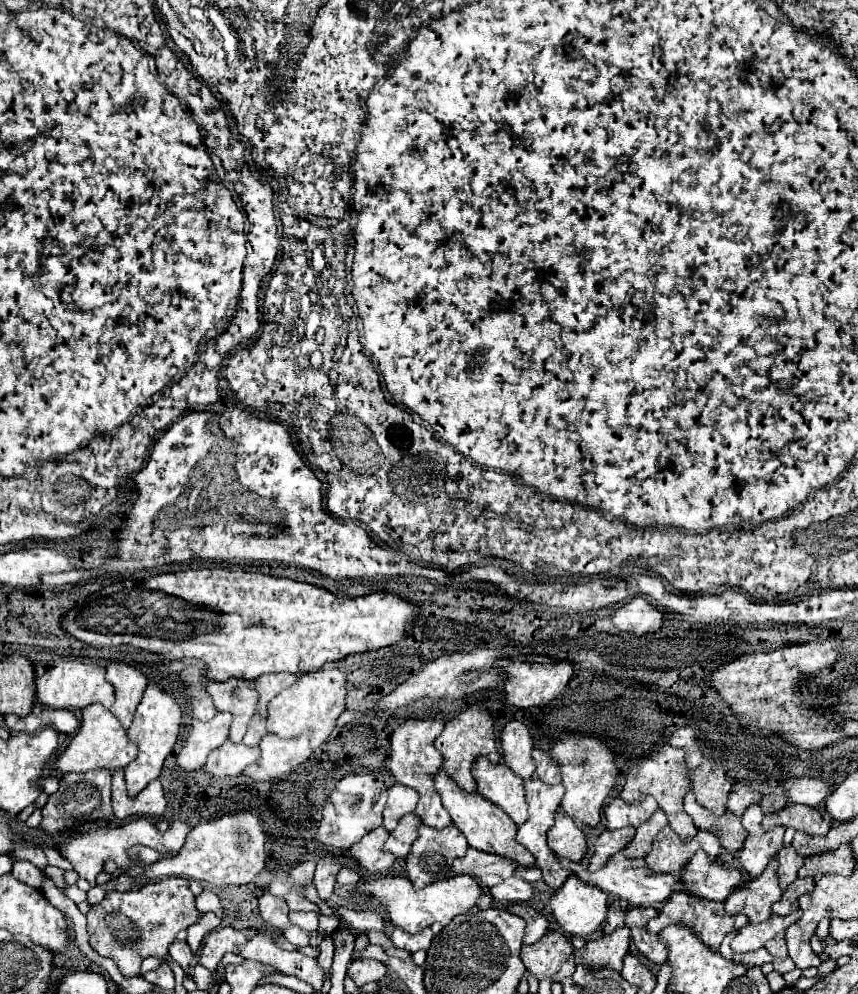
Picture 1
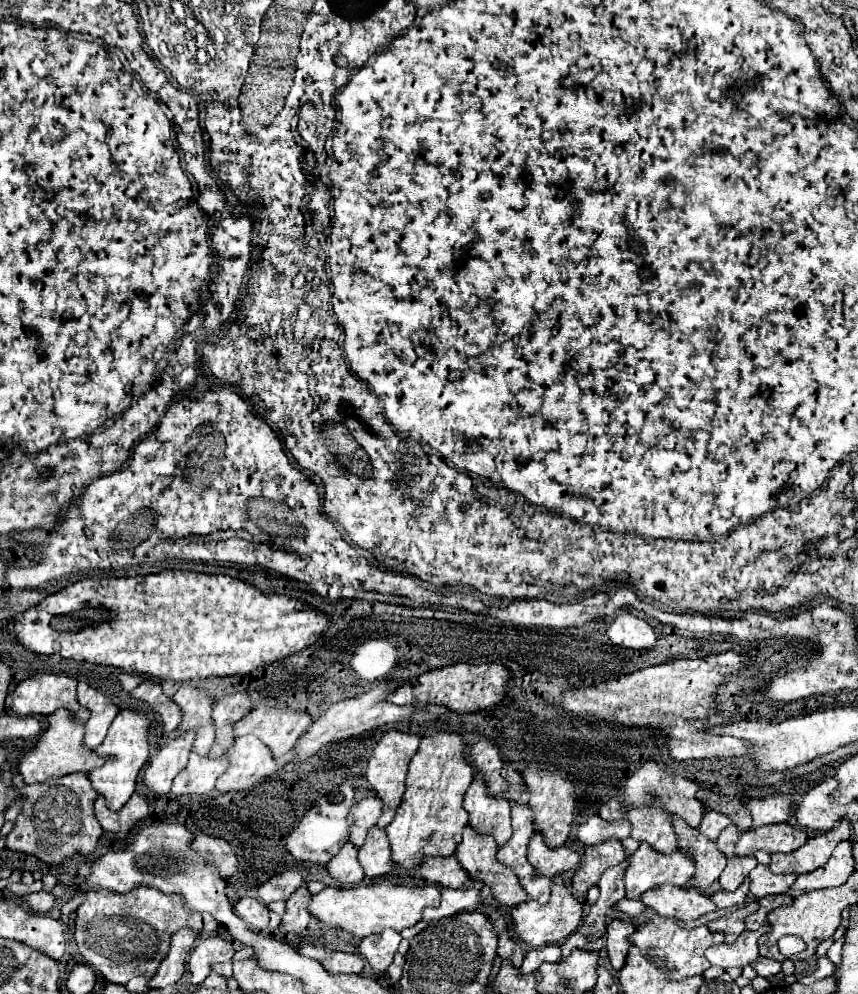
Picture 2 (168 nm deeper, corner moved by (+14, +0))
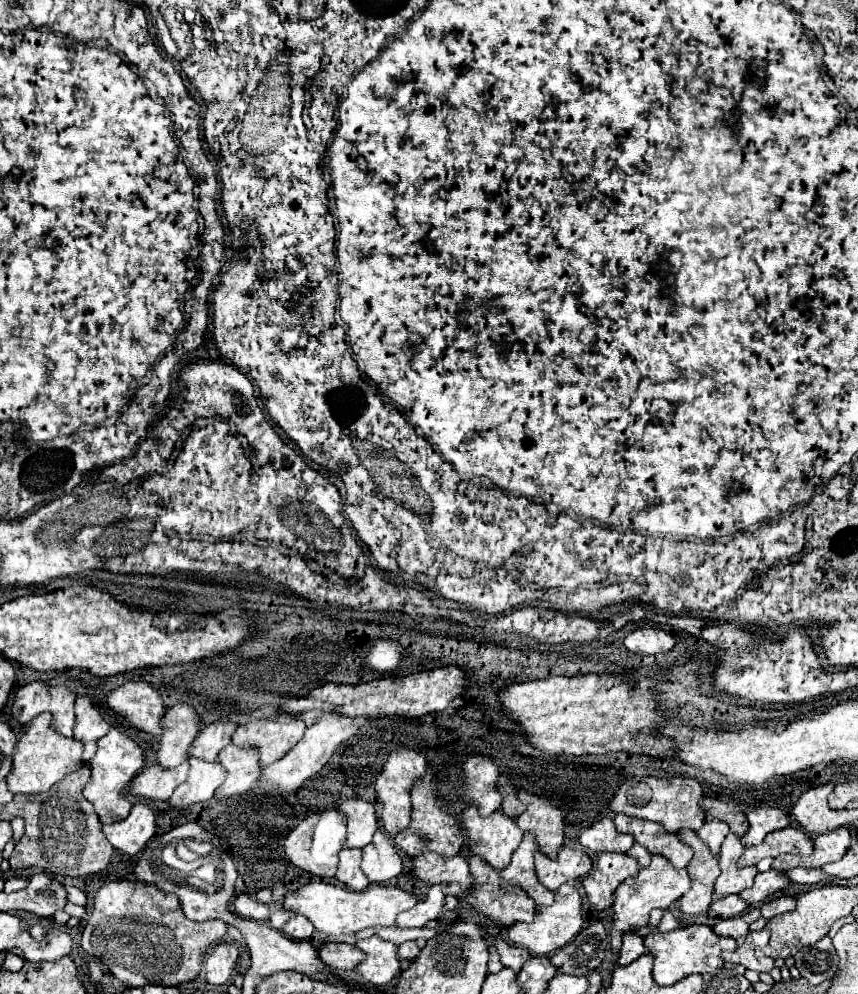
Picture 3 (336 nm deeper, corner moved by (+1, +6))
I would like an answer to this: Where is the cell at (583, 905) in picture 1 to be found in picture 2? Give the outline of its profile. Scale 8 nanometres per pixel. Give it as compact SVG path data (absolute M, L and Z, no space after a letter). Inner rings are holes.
M552 884L550 890L552 890L552 896L546 906L540 906L538 902L530 900L530 902L524 902L524 906L512 908L512 912L508 914L510 930L514 932L514 938L526 942L532 948L562 942L564 938L568 938L570 934L576 932L576 928L580 926L580 920L582 920L582 904L568 892L568 888L564 884Z

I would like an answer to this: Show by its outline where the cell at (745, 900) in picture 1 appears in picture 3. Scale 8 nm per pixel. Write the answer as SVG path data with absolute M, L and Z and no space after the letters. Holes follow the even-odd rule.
M753 908L753 910L737 916L737 918L721 920L719 924L713 926L713 930L715 930L719 936L731 936L731 938L735 938L737 944L743 944L747 932L749 932L749 924L751 924L753 920L757 920L757 918L759 918L759 910Z

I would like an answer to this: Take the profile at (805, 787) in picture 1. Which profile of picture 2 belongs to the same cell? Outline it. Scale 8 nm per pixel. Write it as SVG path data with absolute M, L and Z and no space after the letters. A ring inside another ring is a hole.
M776 796L768 800L750 800L746 808L750 810L750 816L752 816L752 826L750 826L752 830L766 824L786 822L788 816L792 814L792 804L788 796Z

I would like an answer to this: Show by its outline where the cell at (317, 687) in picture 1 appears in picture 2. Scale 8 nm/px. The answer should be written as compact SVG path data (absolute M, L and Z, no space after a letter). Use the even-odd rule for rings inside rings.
M258 706L234 724L234 736L256 736L270 748L272 756L278 760L290 756L292 746L304 734L310 722L310 716L304 712Z

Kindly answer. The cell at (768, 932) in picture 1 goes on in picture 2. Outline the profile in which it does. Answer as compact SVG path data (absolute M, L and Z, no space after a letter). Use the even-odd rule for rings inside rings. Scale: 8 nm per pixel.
M762 926L754 932L744 930L744 934L734 942L734 944L722 944L722 946L712 946L712 950L706 950L706 958L712 966L720 968L744 968L750 966L752 962L758 960L758 938L766 934L770 926Z

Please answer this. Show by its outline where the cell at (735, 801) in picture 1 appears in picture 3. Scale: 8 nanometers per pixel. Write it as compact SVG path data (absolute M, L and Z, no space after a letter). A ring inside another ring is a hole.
M713 818L707 820L703 824L703 828L697 832L697 836L707 842L707 846L711 848L711 852L719 852L721 842L725 840L727 834L729 834L729 824L721 822L721 820L713 820Z

